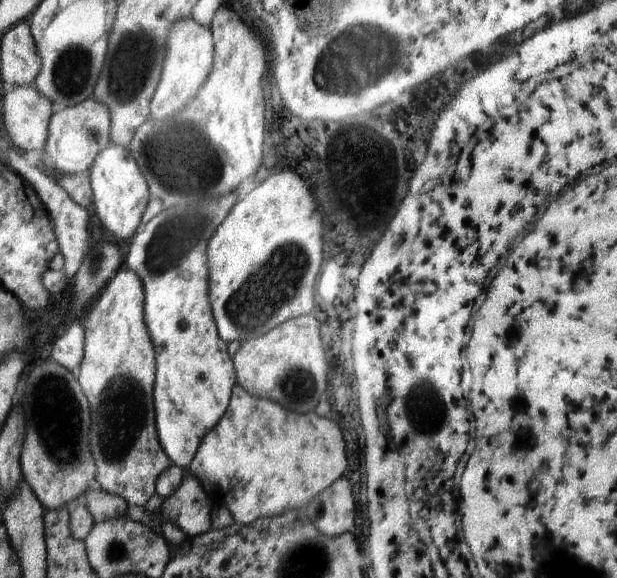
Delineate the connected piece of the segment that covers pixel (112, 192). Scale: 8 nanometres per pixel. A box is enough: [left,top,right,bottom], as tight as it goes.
[89,142,152,241]

